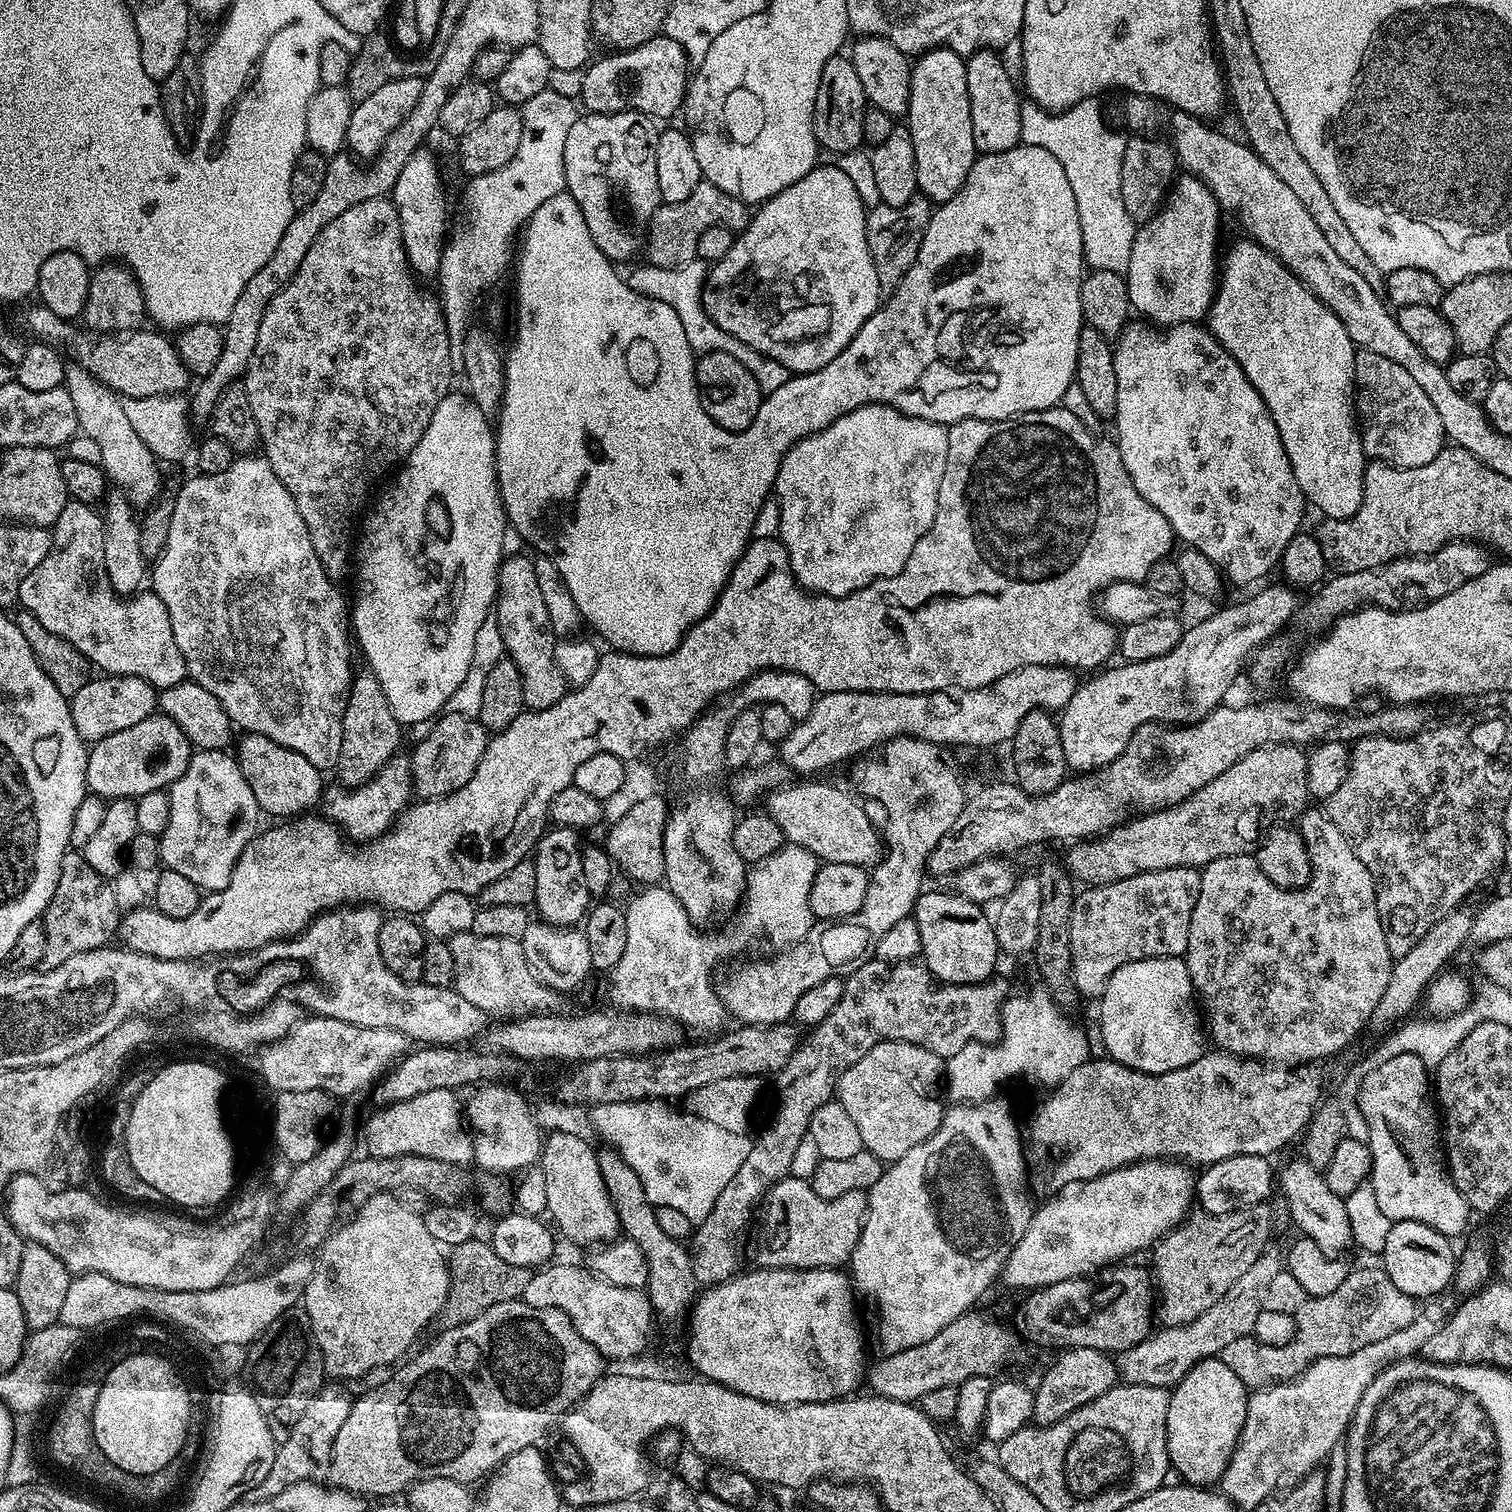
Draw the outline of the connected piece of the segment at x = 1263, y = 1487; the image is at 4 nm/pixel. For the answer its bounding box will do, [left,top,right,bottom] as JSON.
[1218,1294,1454,1510]

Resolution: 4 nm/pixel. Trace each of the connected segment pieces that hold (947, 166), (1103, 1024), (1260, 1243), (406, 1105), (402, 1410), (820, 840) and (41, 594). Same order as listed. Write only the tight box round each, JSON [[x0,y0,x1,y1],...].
[[906,48,978,205],[1098,956,1206,1074],[1151,1203,1274,1328],[362,1088,473,1166],[326,1298,606,1498],[766,778,886,869],[19,499,188,690]]

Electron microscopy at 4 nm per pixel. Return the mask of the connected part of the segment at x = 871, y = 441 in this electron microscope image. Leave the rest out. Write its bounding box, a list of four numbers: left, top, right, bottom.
[774,404,948,596]

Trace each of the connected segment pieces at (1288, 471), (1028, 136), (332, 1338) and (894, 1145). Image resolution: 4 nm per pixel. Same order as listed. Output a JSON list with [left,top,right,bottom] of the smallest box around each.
[[1114,322,1306,584],[1020,99,1137,274],[302,1192,452,1380],[835,1040,946,1162]]

